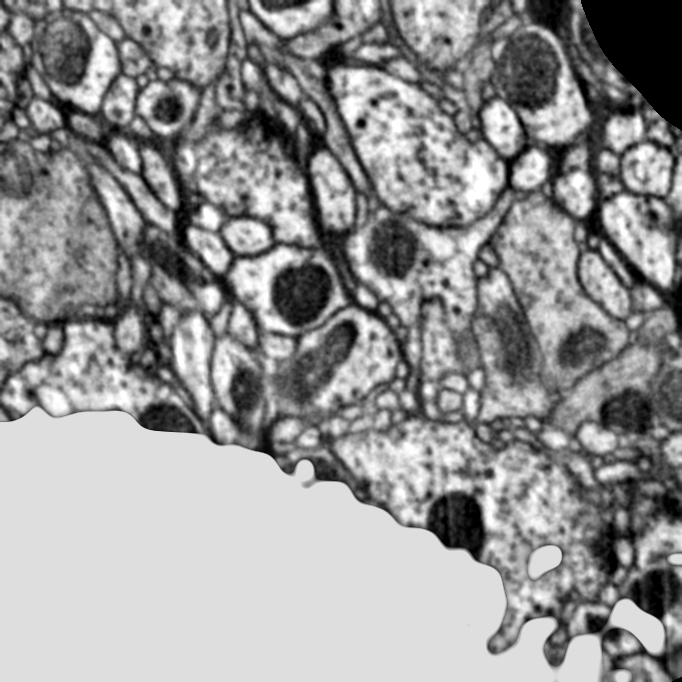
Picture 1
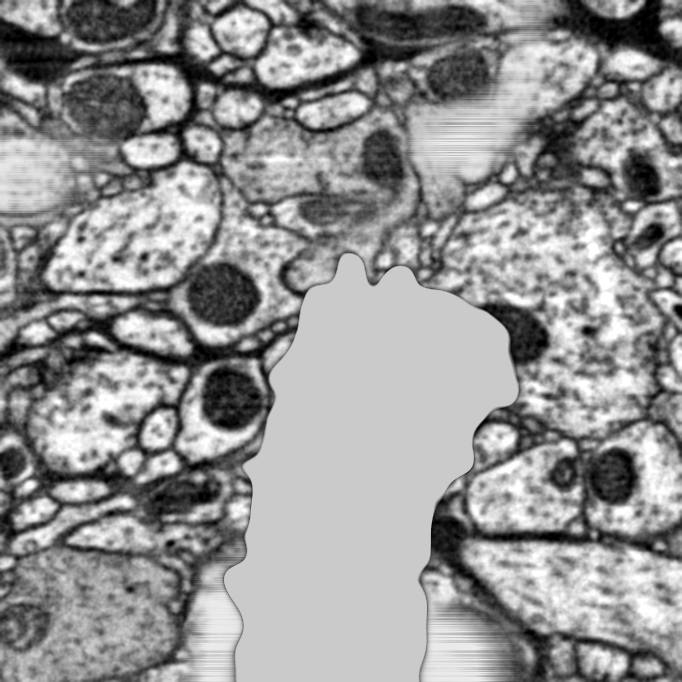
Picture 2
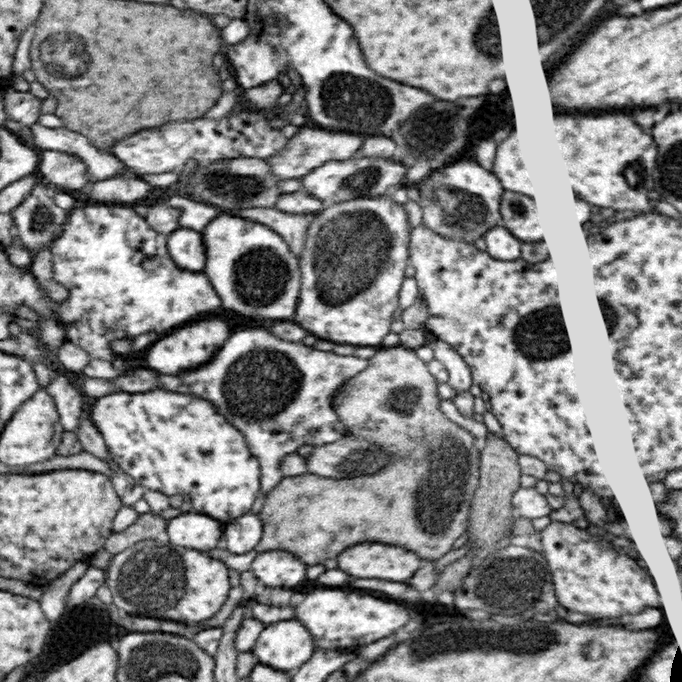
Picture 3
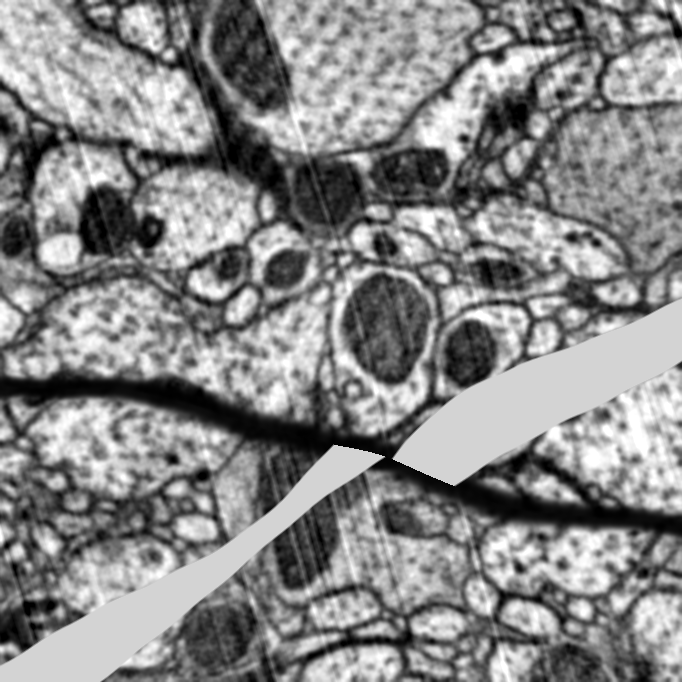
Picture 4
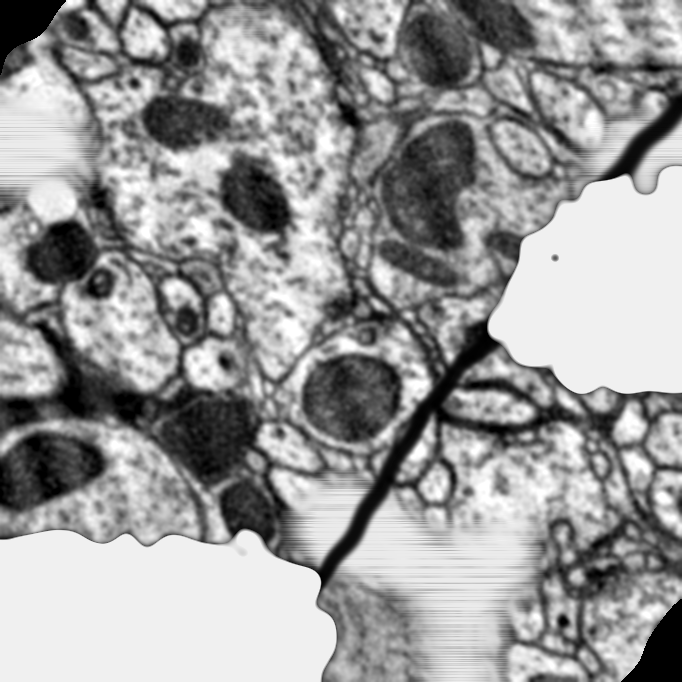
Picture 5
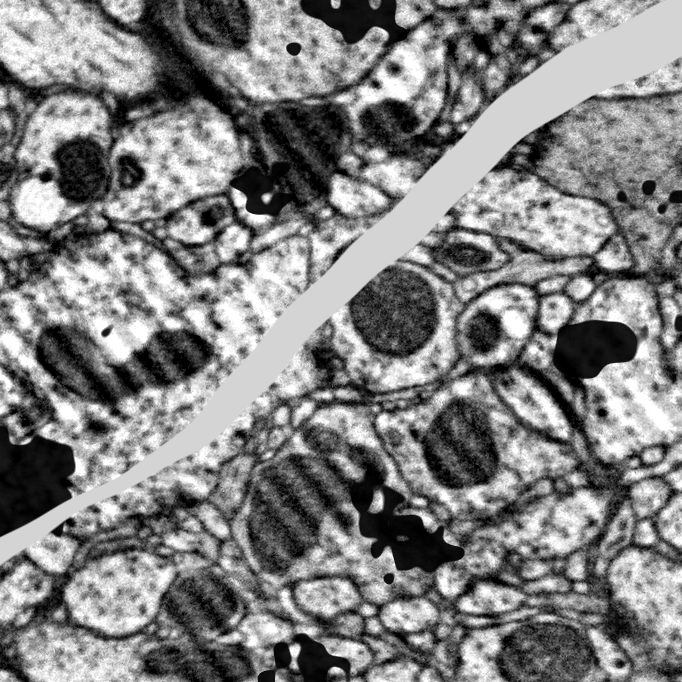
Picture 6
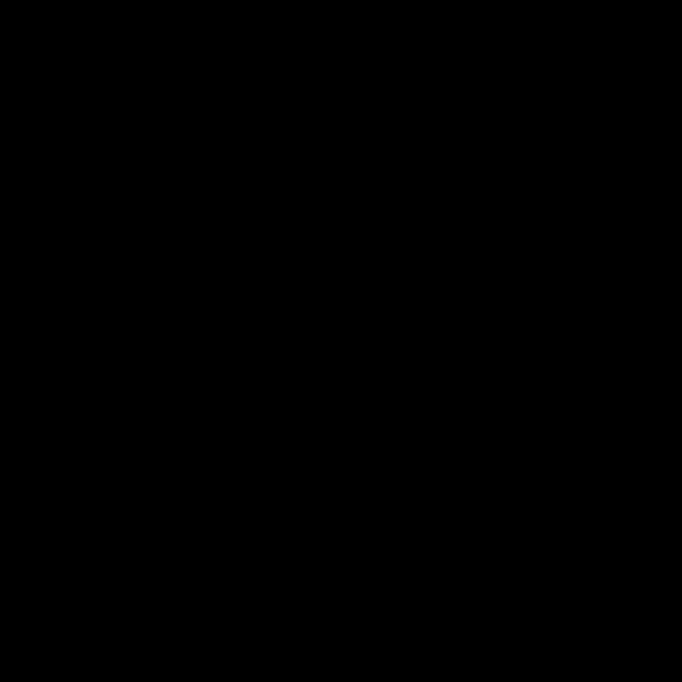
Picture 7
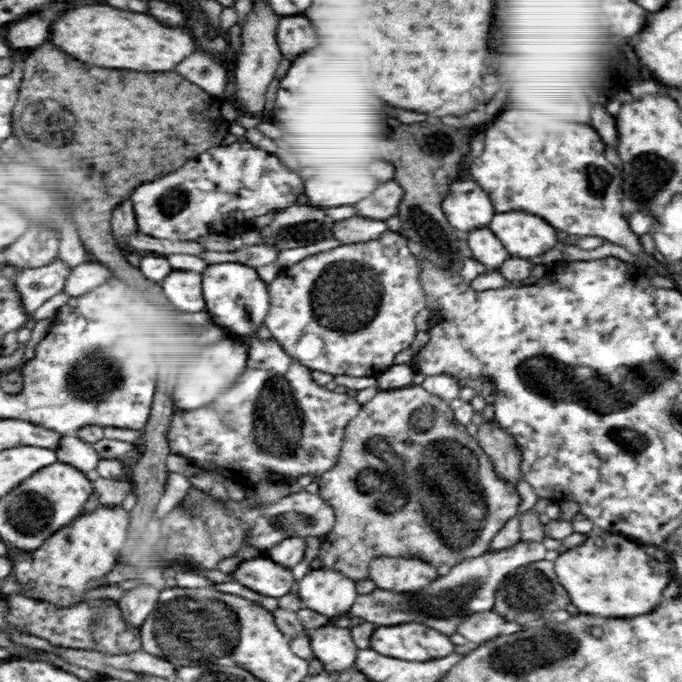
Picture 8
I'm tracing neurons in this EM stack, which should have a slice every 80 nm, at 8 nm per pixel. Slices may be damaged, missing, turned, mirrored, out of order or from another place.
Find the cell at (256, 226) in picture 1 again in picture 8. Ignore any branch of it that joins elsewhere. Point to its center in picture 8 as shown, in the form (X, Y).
(184, 288)

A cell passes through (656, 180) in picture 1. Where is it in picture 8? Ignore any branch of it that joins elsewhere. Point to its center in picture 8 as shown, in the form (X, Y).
(333, 646)

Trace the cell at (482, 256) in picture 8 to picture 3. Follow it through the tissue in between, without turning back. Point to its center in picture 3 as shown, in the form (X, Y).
(498, 241)

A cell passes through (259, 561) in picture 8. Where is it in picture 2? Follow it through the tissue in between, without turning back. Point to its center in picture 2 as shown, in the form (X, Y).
(148, 151)

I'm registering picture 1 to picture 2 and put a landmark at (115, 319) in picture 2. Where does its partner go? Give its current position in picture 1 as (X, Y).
(330, 155)

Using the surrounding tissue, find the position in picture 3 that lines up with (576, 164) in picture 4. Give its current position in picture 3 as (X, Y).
(196, 65)

